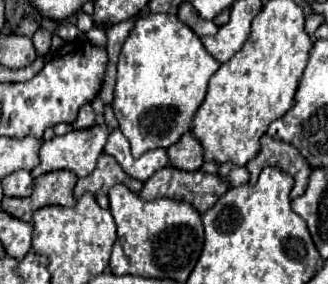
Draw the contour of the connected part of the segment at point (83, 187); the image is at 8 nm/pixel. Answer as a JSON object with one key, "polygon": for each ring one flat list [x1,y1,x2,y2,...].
{"polygon":[[104,153,104,155,100,155,96,169,88,177,78,179,76,189,74,189,74,197,80,199,86,191,90,191,90,193,94,193,98,205,102,209,106,209,108,207,108,189,114,187,114,185,118,185,118,183,124,183,134,193,140,193,142,185,144,185,142,181,126,175,124,169,118,165,118,161,112,155]]}

